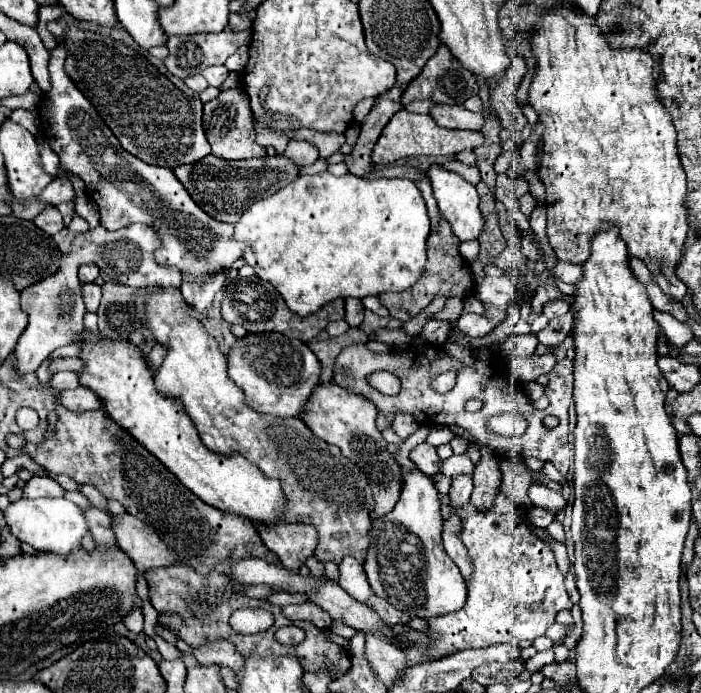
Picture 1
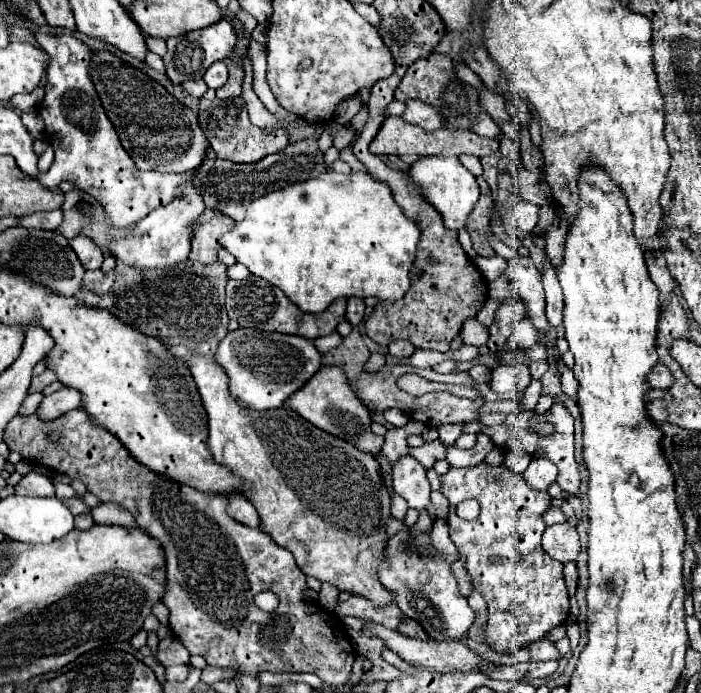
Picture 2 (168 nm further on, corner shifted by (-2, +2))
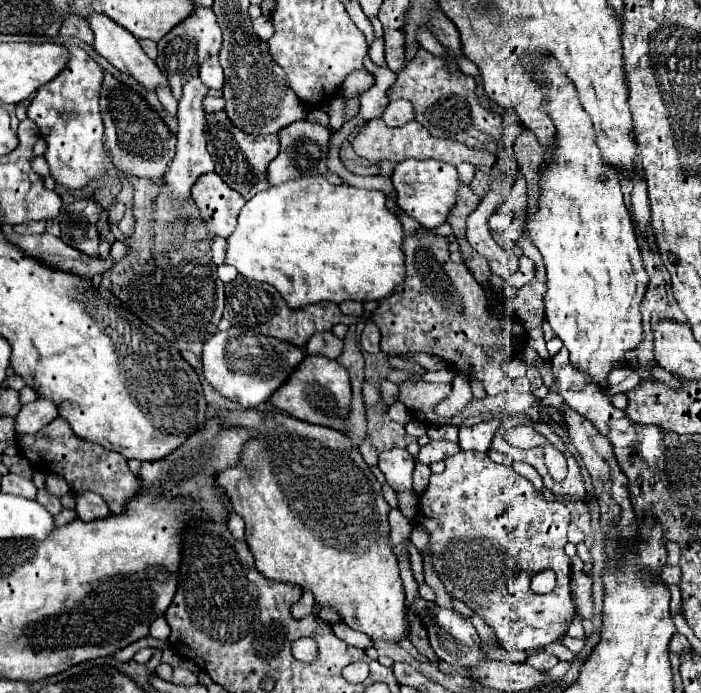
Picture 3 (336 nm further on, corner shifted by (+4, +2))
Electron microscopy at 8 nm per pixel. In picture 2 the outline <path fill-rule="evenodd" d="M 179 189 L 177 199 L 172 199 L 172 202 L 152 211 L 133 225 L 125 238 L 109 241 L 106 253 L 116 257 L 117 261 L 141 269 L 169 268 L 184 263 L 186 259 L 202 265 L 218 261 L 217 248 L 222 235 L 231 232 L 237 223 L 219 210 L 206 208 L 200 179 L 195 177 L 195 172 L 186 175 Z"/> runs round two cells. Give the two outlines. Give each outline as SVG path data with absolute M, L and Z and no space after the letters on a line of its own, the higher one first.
M195 172L186 175L179 184L179 189L177 199L172 199L172 202L152 211L146 218L133 225L125 238L109 241L106 253L116 257L117 261L141 269L169 268L189 259L192 226L207 208L200 179L195 177Z
M207 209L192 226L189 259L202 265L218 261L217 248L222 235L231 232L237 223L219 210Z

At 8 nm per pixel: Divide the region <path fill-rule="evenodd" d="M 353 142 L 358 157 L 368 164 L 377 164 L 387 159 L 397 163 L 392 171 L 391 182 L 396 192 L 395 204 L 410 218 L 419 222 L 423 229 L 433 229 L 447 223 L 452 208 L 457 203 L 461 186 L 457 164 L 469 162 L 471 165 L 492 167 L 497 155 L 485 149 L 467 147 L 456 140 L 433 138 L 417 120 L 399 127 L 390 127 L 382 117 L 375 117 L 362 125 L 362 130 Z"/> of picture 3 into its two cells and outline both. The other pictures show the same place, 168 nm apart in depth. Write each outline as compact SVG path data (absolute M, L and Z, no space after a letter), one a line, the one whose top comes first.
M375 117L362 125L362 130L357 134L353 142L353 149L358 157L364 159L368 164L377 164L379 161L387 159L394 163L400 163L407 158L417 160L435 158L448 164L461 164L469 162L471 165L492 167L497 161L497 155L486 151L485 149L467 147L464 143L456 140L433 138L422 124L417 120L411 120L410 123L403 124L399 127L390 127L382 117Z
M407 158L397 163L392 171L391 182L397 196L395 204L410 218L419 222L423 229L438 228L447 223L448 216L457 203L458 190L461 186L456 166L435 158L422 160Z

